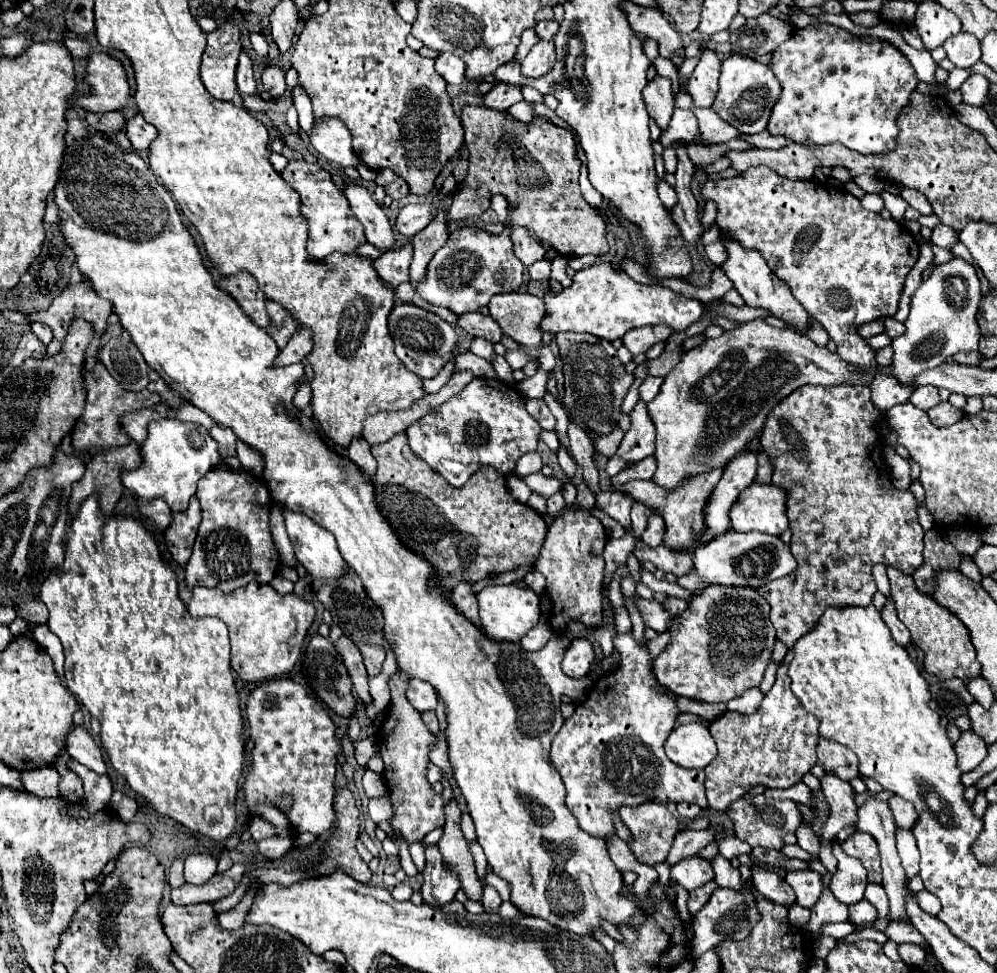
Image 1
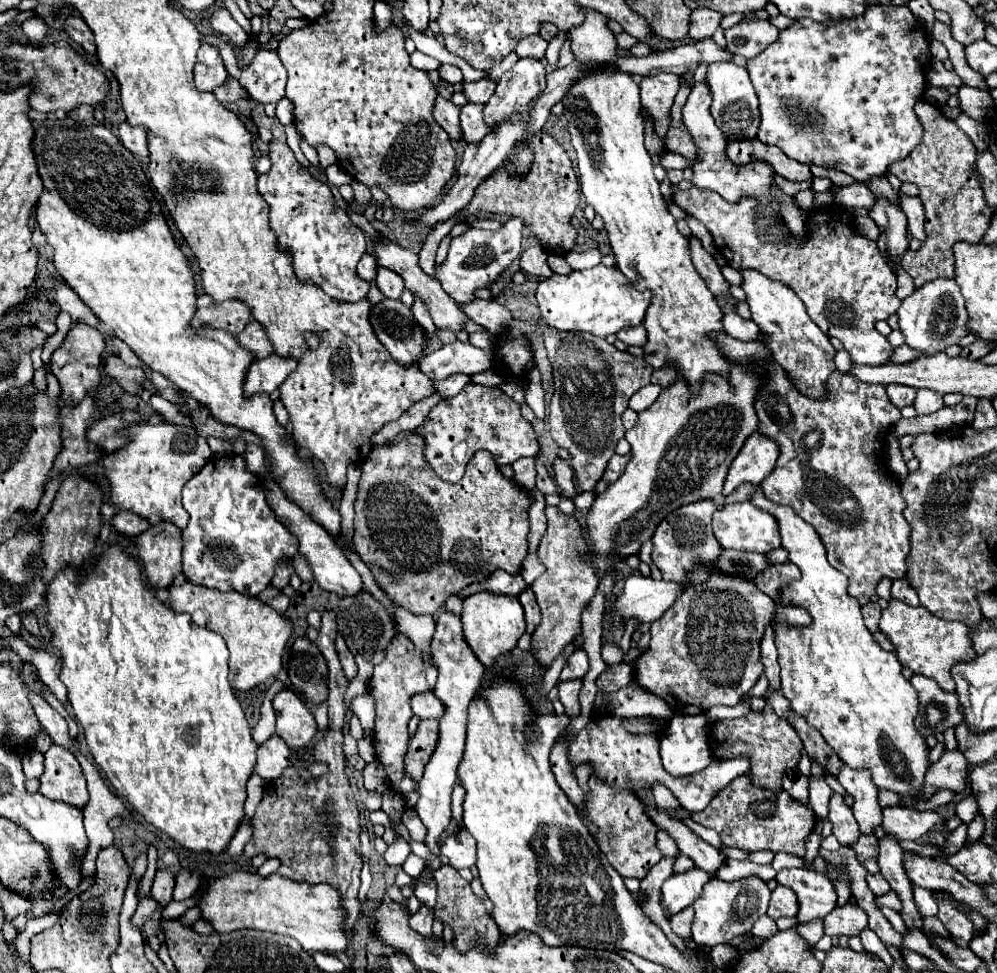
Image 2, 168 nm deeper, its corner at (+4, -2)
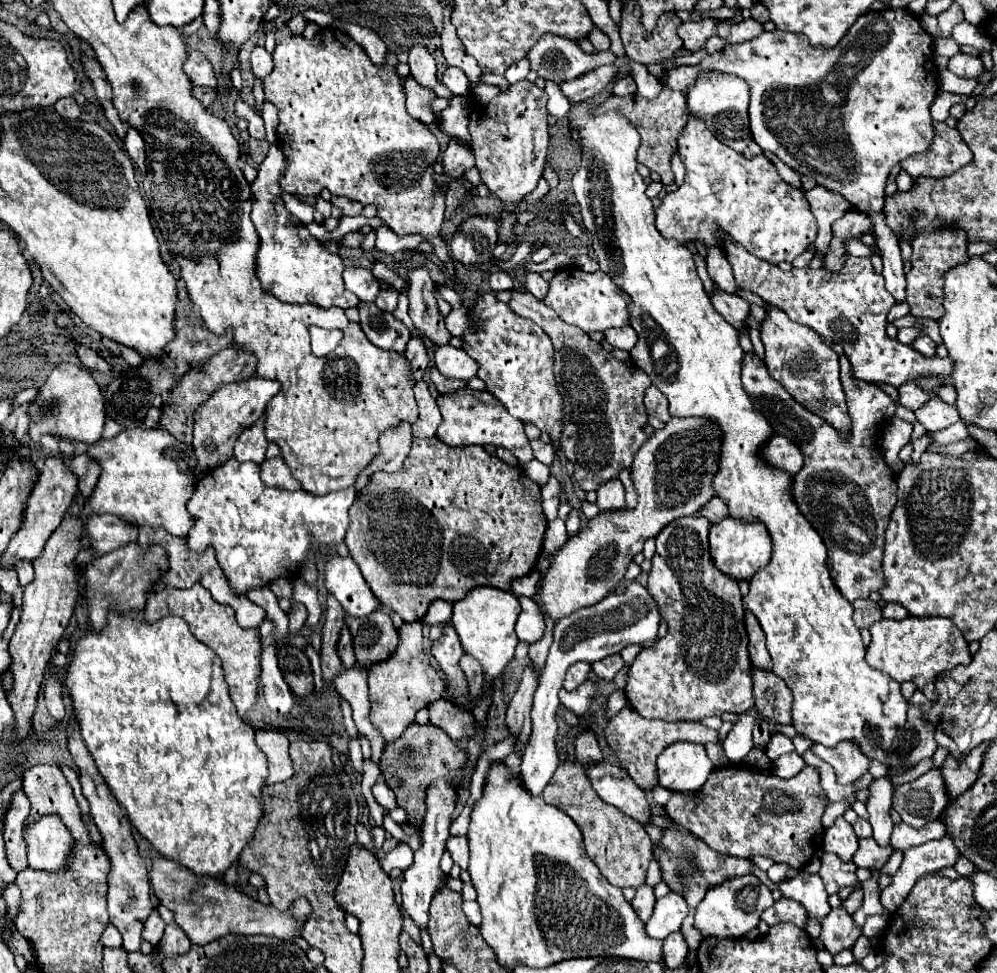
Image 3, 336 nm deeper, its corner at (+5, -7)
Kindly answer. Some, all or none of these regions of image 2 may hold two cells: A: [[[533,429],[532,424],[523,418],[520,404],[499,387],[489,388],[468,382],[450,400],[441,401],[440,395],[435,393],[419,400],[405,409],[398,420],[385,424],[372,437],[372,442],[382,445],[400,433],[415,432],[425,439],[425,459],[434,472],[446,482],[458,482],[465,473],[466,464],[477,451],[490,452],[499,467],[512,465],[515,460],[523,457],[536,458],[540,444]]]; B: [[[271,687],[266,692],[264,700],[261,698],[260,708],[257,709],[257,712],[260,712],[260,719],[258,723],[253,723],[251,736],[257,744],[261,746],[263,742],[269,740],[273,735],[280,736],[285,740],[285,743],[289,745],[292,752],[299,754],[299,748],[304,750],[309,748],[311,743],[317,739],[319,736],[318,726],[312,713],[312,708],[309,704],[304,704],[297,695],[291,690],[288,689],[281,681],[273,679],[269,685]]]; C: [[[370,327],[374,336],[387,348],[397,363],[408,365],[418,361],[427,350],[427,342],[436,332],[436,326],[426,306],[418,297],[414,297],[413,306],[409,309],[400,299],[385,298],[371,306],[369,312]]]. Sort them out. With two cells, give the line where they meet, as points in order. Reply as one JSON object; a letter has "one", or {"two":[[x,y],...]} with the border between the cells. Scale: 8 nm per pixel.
{"A":{"two":[[440,401],[428,412],[415,431]]},"B":{"two":[[286,688],[281,689],[271,700],[276,718],[275,734]]},"C":{"two":[[410,308],[413,319],[427,341]]}}

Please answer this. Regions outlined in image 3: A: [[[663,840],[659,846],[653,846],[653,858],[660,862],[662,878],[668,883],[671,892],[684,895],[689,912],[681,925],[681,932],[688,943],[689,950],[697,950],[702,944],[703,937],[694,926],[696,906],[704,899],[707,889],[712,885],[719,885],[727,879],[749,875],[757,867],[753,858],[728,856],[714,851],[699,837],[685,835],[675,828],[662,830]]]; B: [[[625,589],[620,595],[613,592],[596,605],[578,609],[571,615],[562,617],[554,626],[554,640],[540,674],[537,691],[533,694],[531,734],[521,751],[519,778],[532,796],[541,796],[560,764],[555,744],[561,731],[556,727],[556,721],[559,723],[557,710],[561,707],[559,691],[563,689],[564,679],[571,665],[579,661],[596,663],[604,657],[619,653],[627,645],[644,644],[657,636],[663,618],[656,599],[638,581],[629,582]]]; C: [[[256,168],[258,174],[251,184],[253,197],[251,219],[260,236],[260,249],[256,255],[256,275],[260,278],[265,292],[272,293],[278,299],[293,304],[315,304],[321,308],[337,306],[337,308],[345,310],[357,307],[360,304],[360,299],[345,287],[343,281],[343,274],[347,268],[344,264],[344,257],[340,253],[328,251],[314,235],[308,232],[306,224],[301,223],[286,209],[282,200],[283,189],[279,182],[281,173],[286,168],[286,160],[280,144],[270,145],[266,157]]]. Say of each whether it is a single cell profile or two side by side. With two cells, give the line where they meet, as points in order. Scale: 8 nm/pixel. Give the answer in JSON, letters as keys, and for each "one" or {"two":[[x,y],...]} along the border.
{"A":"one","B":"one","C":"one"}

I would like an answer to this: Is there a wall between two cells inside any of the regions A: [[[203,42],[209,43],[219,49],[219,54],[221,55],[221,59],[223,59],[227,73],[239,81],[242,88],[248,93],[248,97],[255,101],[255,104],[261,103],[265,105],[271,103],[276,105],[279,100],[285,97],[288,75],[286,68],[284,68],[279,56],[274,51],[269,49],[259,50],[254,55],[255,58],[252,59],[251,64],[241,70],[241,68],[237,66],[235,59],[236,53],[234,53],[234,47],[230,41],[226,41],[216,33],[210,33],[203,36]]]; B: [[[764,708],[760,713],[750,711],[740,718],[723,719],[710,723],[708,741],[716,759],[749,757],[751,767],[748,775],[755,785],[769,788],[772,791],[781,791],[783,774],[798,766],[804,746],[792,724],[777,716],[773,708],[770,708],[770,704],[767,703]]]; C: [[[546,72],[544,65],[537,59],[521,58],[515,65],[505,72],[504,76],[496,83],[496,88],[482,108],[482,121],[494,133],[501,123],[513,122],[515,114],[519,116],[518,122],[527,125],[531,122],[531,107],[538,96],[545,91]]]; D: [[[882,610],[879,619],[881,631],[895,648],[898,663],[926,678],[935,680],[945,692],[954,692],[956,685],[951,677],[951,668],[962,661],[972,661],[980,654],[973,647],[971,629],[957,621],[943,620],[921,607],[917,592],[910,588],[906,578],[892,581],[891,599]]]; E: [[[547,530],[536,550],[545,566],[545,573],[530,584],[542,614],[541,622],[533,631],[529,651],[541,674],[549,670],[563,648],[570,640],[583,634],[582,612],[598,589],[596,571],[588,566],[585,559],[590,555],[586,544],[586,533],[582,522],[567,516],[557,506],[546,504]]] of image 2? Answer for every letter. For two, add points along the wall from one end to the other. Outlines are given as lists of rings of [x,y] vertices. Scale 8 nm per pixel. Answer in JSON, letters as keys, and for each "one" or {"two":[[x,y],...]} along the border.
{"A":"one","B":"one","C":"one","D":{"two":[[891,599],[900,599],[911,606],[919,605]]},"E":"one"}

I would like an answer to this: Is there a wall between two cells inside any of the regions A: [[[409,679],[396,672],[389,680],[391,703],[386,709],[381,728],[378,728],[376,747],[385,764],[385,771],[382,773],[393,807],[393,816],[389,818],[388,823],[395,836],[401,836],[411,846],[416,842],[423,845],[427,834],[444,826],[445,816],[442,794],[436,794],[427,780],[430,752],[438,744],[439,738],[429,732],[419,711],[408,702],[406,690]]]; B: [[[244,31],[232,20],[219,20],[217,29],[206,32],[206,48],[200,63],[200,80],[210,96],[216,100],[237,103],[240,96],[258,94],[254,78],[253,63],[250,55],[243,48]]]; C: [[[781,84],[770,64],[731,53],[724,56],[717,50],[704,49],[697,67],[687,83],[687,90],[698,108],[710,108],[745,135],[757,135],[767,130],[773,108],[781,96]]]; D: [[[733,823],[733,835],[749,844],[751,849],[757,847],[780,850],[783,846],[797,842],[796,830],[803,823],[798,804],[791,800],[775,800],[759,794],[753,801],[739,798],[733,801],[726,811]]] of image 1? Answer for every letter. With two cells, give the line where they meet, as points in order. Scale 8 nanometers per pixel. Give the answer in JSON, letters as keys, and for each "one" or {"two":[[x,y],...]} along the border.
{"A":"one","B":{"two":[[243,48],[238,57],[235,72],[239,96]]},"C":{"two":[[724,56],[720,66],[717,90],[712,106]]},"D":"one"}

